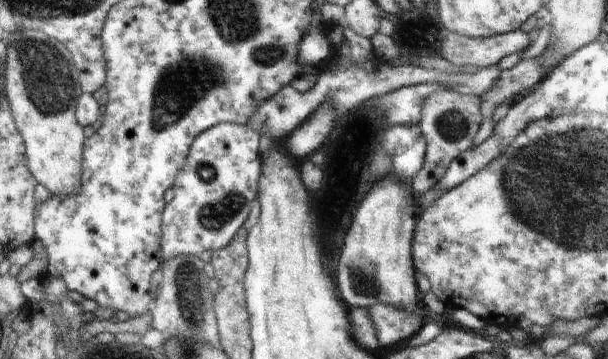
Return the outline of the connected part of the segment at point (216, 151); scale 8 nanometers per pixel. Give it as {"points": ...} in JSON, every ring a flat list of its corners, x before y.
{"points":[[225,122,222,124,214,125,205,131,202,131,190,145,187,157,183,162,182,168,178,171,176,175,175,183,172,185,174,191,174,197,172,201,165,204,162,213,162,259,166,262,171,258,177,257,178,255,201,255,201,253,211,253,212,251,217,251,223,249,226,245,231,243,231,240,235,237,235,234,239,231,239,228,245,223,248,218,249,212,252,208,253,200,258,196,258,179,262,172,261,167,261,157,259,154,259,137,260,133,257,129,248,126,247,124,232,124]]}

